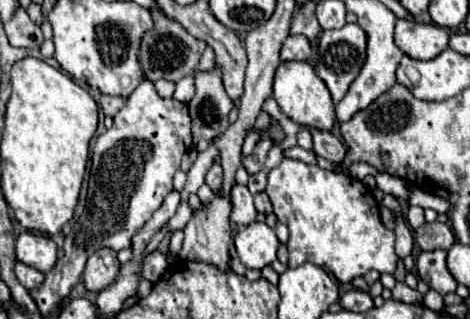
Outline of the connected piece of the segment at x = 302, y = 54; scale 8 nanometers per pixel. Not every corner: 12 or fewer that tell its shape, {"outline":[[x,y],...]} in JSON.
{"outline":[[289,35],[281,61],[305,61],[311,55],[307,37]]}

